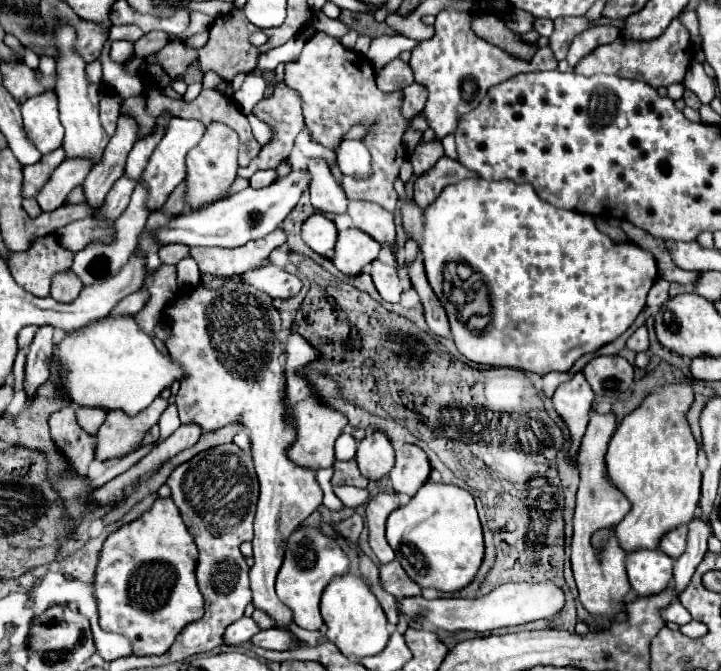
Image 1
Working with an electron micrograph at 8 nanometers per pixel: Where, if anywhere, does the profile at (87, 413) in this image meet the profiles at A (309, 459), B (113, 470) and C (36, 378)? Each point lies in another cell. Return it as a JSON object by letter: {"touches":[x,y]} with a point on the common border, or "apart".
{"A":"apart","B":"apart","C":"apart"}

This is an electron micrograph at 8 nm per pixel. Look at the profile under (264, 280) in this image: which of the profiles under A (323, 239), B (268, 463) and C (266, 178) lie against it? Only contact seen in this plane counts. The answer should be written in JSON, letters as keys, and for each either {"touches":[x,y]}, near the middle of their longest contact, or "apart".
{"A":"apart","B":{"touches":[253,287]},"C":"apart"}

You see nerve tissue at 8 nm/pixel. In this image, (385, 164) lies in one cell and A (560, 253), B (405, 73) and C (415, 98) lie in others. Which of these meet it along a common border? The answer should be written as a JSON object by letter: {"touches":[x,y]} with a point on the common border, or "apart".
{"A":{"touches":[395,188]},"B":{"touches":[382,89]},"C":{"touches":[401,107]}}

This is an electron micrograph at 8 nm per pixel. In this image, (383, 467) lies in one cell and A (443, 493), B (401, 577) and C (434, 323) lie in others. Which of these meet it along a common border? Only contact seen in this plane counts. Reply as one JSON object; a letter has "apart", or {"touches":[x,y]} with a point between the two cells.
{"A":"apart","B":"apart","C":"apart"}

